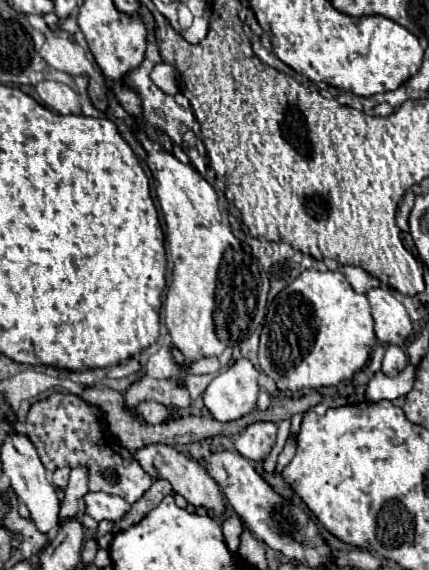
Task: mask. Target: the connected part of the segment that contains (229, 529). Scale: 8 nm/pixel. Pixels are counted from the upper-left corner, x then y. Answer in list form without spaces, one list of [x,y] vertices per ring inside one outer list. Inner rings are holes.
[[[236,514],[228,516],[228,518],[222,522],[222,530],[224,530],[224,538],[226,538],[228,548],[230,548],[232,552],[238,552],[238,548],[240,548],[240,534],[242,534],[242,530],[244,530],[242,520],[240,520]]]

